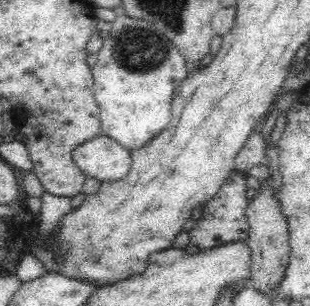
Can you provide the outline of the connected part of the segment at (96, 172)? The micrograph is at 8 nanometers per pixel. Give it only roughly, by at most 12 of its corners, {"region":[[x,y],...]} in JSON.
{"region":[[101,134],[75,145],[83,175],[121,180],[131,151]]}

